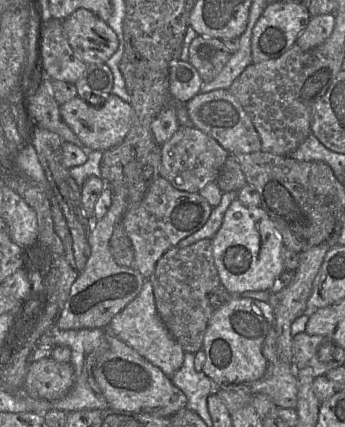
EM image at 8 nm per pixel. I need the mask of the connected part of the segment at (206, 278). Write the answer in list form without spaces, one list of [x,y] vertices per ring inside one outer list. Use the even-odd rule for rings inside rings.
[[[201,239],[184,248],[172,247],[158,260],[148,281],[153,285],[157,312],[173,338],[182,346],[185,352],[196,353],[203,349],[204,335],[213,314],[209,295],[221,285],[214,263],[212,239]]]

